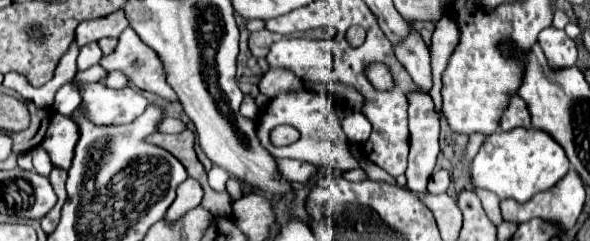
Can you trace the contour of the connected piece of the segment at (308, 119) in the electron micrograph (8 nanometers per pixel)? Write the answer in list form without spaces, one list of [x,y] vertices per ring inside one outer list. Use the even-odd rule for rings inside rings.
[[[290,92],[290,94],[282,94],[274,100],[268,102],[266,108],[260,110],[260,120],[258,120],[258,138],[262,142],[262,146],[266,150],[270,150],[270,154],[274,158],[294,158],[294,160],[304,160],[310,162],[314,166],[328,166],[328,168],[336,168],[336,170],[350,170],[350,168],[358,168],[358,160],[350,154],[346,136],[340,128],[340,112],[342,108],[336,106],[328,96],[322,94],[314,94],[314,92]],[[280,124],[288,124],[294,126],[302,136],[298,142],[284,146],[284,148],[276,148],[270,142],[270,132],[272,128],[280,126]]]

